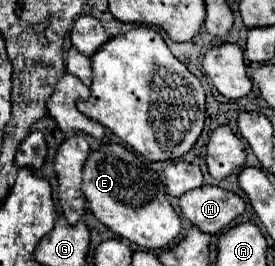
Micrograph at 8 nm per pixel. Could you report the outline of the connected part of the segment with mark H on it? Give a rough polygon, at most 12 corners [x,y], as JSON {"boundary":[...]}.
{"boundary":[[202,185],[180,197],[200,231],[218,233],[244,213],[244,201]]}

